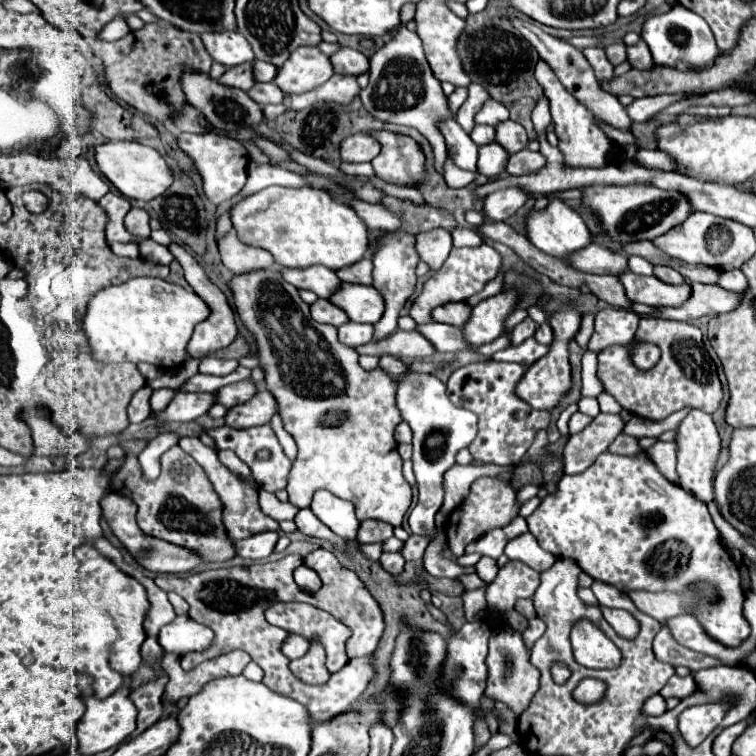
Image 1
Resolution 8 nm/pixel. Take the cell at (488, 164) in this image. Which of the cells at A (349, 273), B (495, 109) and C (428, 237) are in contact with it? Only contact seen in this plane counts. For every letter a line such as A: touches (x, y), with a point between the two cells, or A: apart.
A: apart
B: apart
C: apart

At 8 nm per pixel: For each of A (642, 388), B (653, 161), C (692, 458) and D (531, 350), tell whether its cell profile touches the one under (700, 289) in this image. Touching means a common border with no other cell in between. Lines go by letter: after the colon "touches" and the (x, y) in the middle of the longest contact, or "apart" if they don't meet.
A: touches (666, 319)
B: apart
C: apart
D: apart

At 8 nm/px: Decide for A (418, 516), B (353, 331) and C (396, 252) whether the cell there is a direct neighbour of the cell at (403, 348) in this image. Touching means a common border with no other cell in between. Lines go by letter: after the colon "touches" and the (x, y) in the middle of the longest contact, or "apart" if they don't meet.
A: touches (394, 356)
B: touches (364, 343)
C: touches (385, 337)

